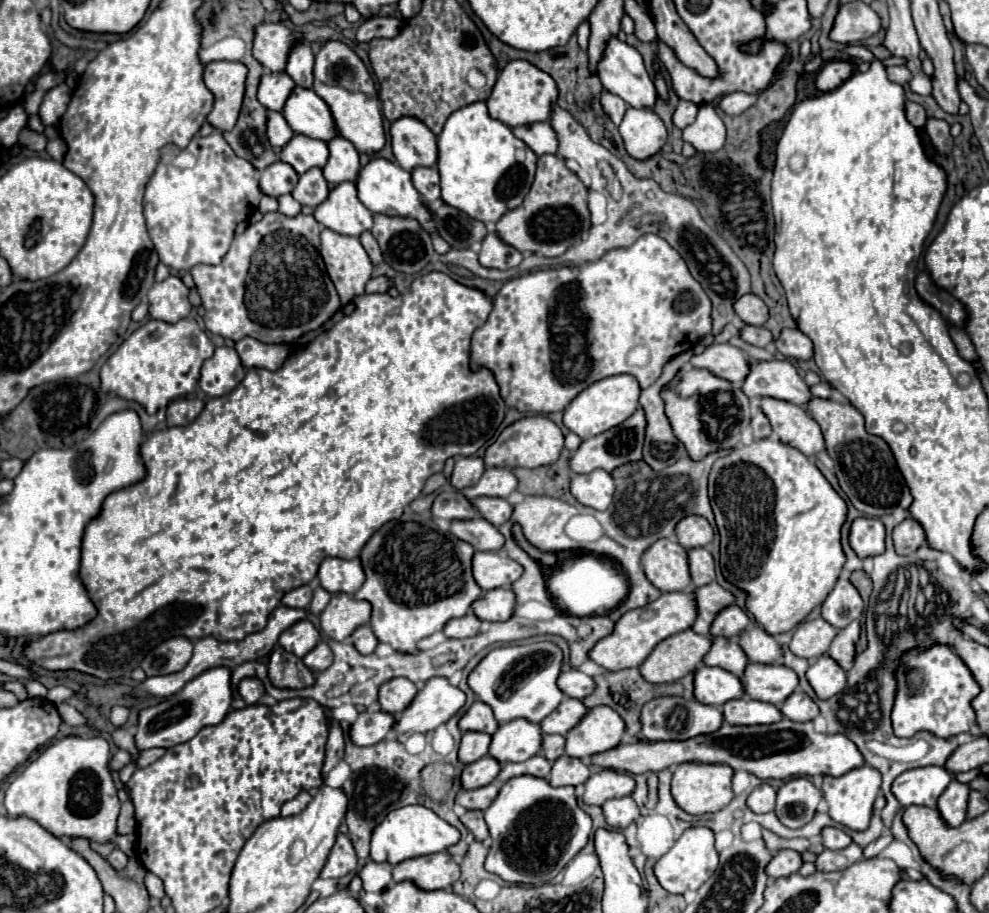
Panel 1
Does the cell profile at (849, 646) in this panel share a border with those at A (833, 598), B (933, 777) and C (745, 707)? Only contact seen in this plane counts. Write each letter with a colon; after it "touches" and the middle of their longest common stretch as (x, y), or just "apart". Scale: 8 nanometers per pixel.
A: touches (848, 623)
B: apart
C: apart

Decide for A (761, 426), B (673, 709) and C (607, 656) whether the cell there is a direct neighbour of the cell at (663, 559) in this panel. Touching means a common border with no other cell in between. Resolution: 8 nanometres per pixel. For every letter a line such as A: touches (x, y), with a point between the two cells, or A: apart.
A: apart
B: apart
C: touches (677, 591)

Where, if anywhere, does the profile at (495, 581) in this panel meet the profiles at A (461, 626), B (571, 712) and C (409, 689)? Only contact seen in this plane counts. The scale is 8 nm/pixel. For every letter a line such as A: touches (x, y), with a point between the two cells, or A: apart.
A: apart
B: apart
C: apart

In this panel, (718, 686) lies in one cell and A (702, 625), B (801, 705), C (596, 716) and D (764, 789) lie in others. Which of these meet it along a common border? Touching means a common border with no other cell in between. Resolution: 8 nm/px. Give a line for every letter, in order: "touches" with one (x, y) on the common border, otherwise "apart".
A: apart
B: apart
C: apart
D: apart

